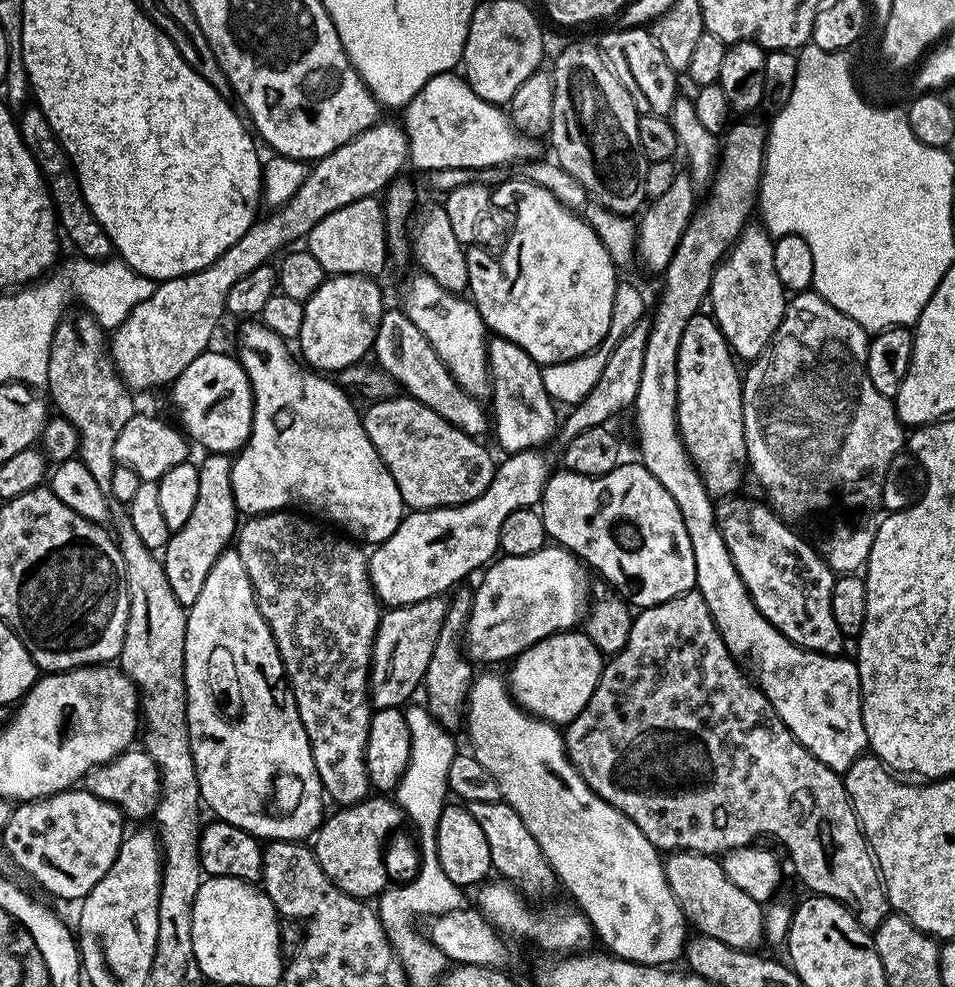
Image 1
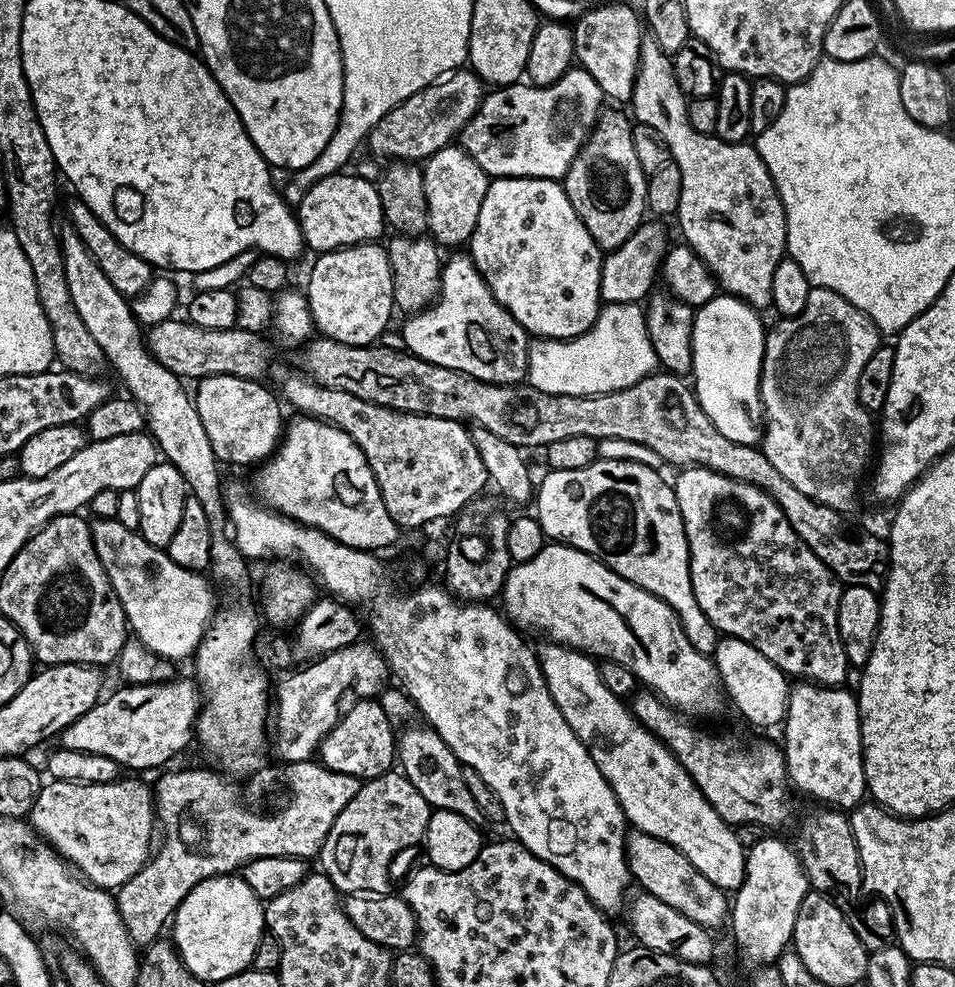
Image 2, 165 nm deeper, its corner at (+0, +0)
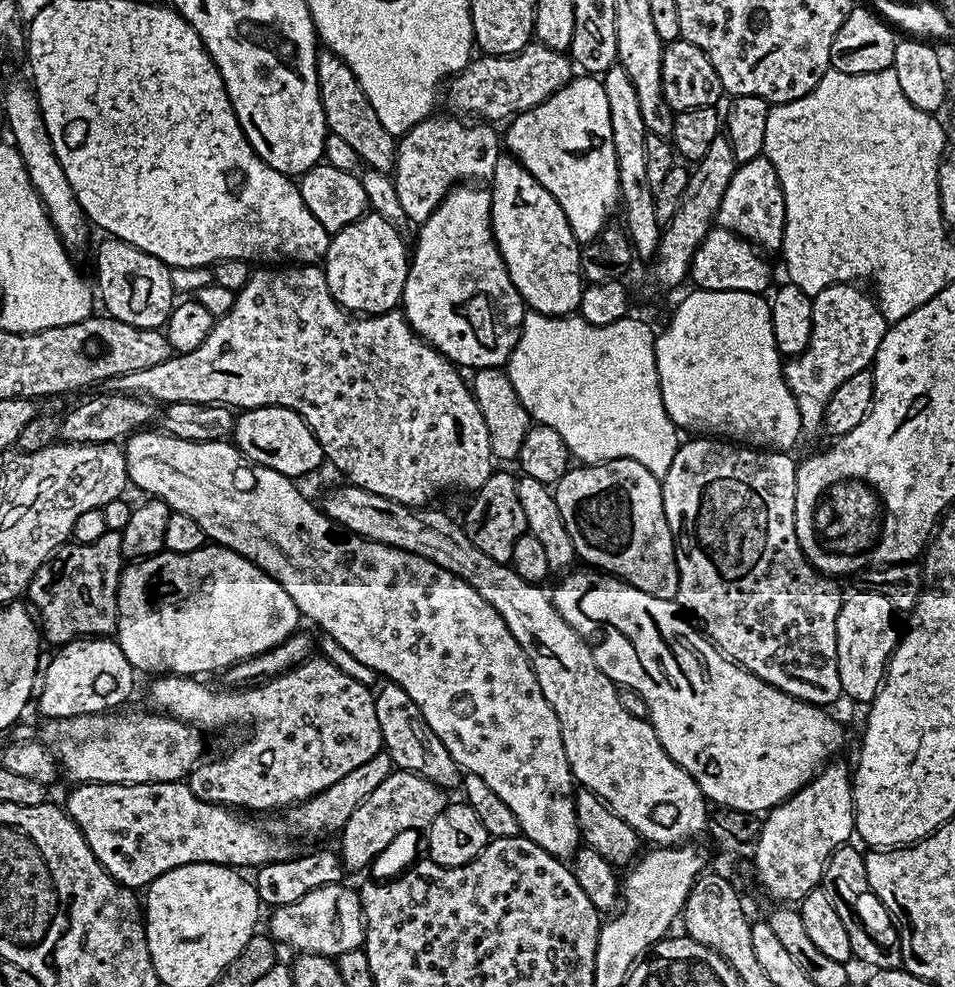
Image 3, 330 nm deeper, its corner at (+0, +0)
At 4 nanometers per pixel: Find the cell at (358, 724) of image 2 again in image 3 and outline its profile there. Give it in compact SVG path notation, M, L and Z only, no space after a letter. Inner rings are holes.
M320 654L313 655L311 658L305 660L304 663L298 665L298 667L290 668L280 676L271 677L263 682L257 683L255 686L240 686L235 690L224 690L228 692L215 692L210 685L203 684L203 679L190 676L160 674L153 680L156 681L148 688L148 696L152 699L153 706L156 707L153 709L170 715L174 717L175 720L181 720L186 724L192 724L195 728L201 730L207 730L207 728L224 728L227 724L252 724L252 737L250 737L249 740L244 740L237 748L230 749L221 760L205 759L203 762L197 764L187 777L186 783L190 791L193 792L199 800L205 800L211 804L235 806L237 809L281 808L281 810L284 810L289 806L299 804L302 800L309 800L314 794L326 790L326 786L334 786L334 782L338 782L338 778L343 778L346 774L350 774L350 770L354 770L357 766L362 766L362 762L367 762L368 759L374 758L374 754L381 751L382 748L380 727L378 726L378 714L376 713L376 697L373 689L369 687L369 685L358 682L354 678L350 678L350 674L338 670L338 666L334 666Z

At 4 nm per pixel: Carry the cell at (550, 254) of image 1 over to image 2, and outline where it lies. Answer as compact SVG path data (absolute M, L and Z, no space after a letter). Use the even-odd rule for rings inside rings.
M533 176L493 179L486 190L486 198L482 198L482 210L478 210L478 226L474 226L470 255L496 301L533 337L573 340L578 334L590 330L598 318L602 307L602 250L594 242L590 230L586 230L582 218L578 218L570 198L564 193L563 183L535 180Z

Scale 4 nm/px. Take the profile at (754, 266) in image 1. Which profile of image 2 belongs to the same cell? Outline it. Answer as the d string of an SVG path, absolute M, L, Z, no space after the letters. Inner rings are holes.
M651 38L645 39L640 48L640 69L630 101L631 115L635 123L654 126L654 130L662 134L666 146L670 146L672 163L678 166L678 170L682 170L682 202L678 202L675 219L680 220L680 228L684 231L683 243L704 260L709 271L716 277L717 285L727 295L746 301L751 308L767 309L772 302L770 286L774 282L774 266L785 259L788 243L784 207L776 194L776 184L770 170L766 170L766 162L762 162L760 153L751 143L731 144L718 139L714 134L707 136L694 130L688 117L688 101L689 97L678 86L678 78L674 78L672 56L663 52L658 42Z

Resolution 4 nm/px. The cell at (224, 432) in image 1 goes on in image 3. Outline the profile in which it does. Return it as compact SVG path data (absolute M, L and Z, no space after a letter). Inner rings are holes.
M282 406L245 408L235 417L231 439L246 459L289 478L304 476L325 463L324 451L307 422L294 410Z

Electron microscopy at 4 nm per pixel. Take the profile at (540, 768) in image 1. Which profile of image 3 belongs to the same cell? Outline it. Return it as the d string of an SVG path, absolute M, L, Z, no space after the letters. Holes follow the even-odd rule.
M141 430L127 437L126 443L123 445L131 487L133 489L135 487L141 488L142 491L148 492L144 494L162 501L163 504L168 505L172 512L181 512L186 514L186 518L194 518L194 522L198 522L198 526L202 526L205 537L211 543L242 554L247 560L259 566L270 578L278 581L282 590L286 590L286 594L290 594L290 598L294 598L294 606L298 606L300 615L305 621L313 620L321 628L319 631L323 635L334 638L334 642L338 642L338 646L342 646L342 650L354 654L354 658L358 658L358 662L362 662L362 666L370 666L370 670L374 670L377 677L387 678L391 683L402 686L402 690L406 690L406 694L410 694L410 698L414 698L418 710L422 710L422 718L426 718L430 730L434 730L434 734L438 734L438 738L442 738L442 746L446 746L446 750L450 750L456 765L464 772L478 774L482 778L482 782L486 782L486 786L490 786L490 790L494 790L494 794L498 794L498 798L502 798L502 802L506 802L506 806L510 806L510 810L514 810L523 835L538 846L542 846L542 850L546 850L551 856L557 858L575 857L582 841L576 817L574 781L566 758L566 750L562 746L558 718L554 714L550 702L546 702L546 698L542 694L542 686L538 686L538 678L534 674L532 664L526 658L522 646L518 646L518 642L514 642L514 634L510 634L510 630L506 626L506 622L502 622L498 610L494 610L494 606L490 606L490 602L486 602L486 598L482 598L482 594L478 594L478 590L474 590L474 586L462 582L462 578L450 574L450 570L442 570L442 566L434 566L434 562L430 562L418 554L410 554L406 550L391 548L373 540L363 540L360 536L341 534L337 525L333 524L317 505L315 508L292 485L295 483L289 477L278 474L278 470L270 470L261 464L252 463L236 449L235 443L228 440L186 442L182 438L169 436L163 430L152 431Z

